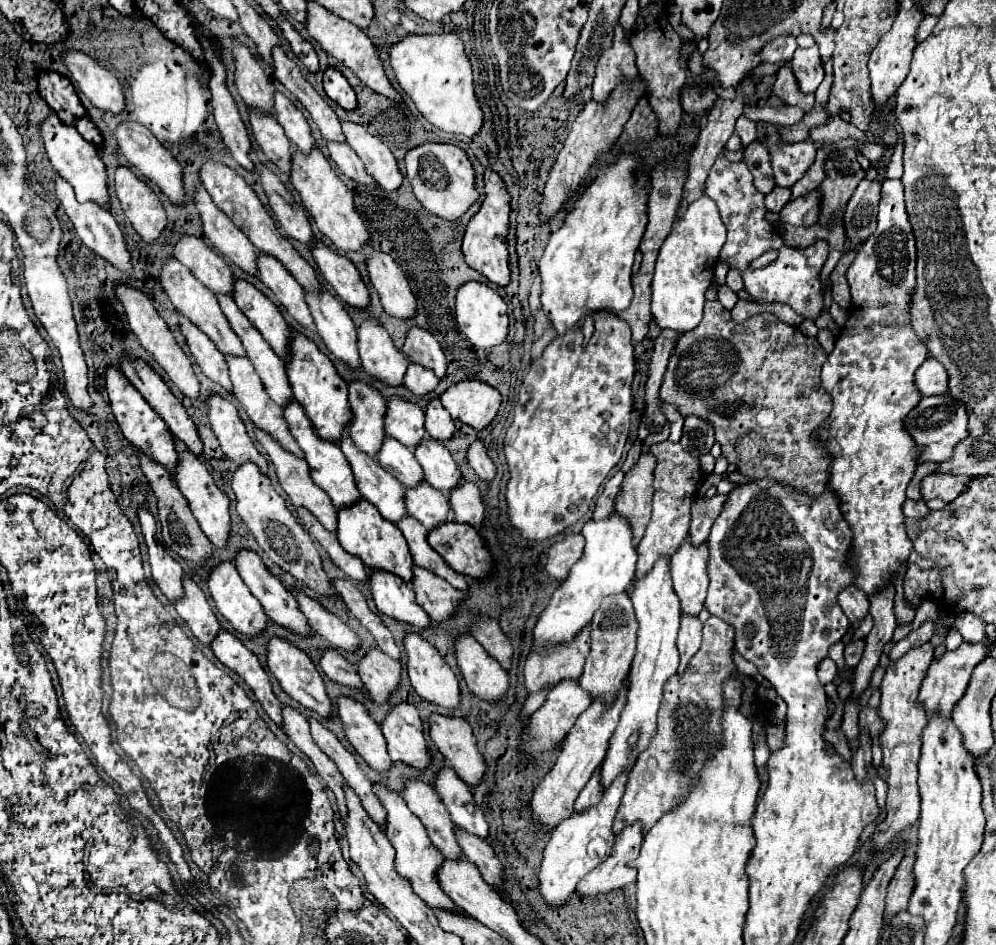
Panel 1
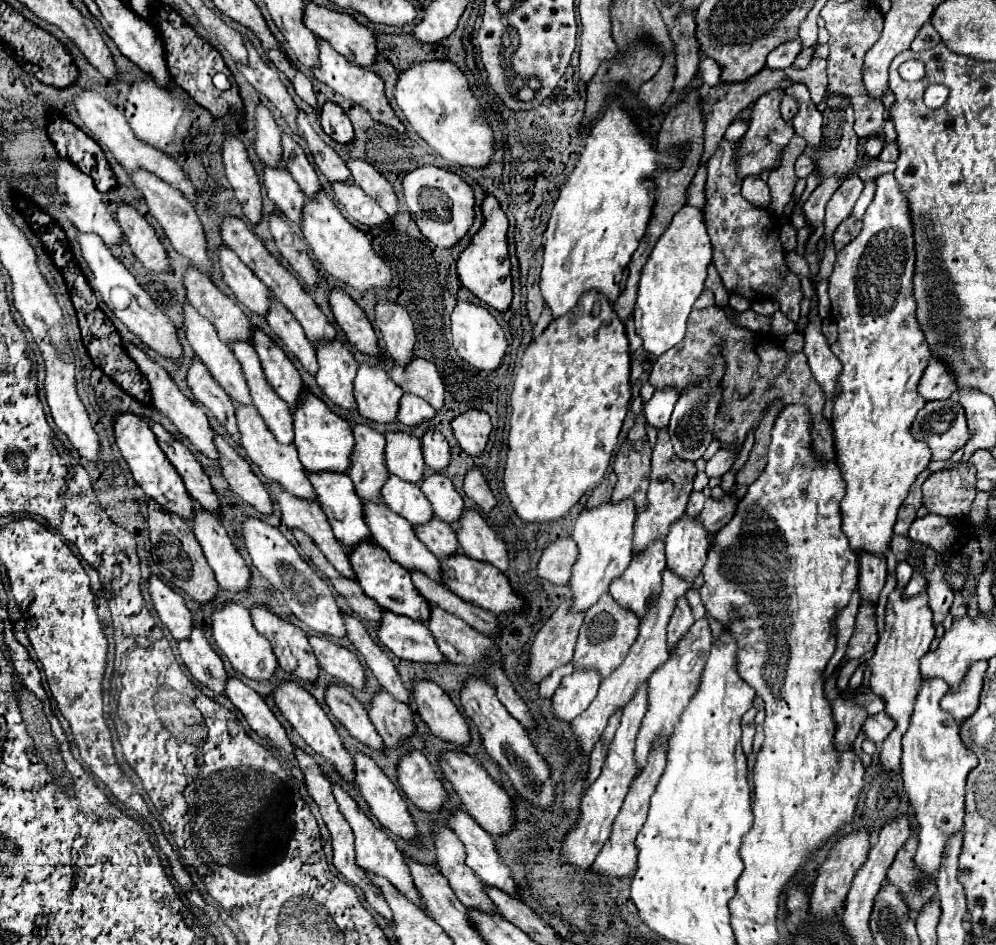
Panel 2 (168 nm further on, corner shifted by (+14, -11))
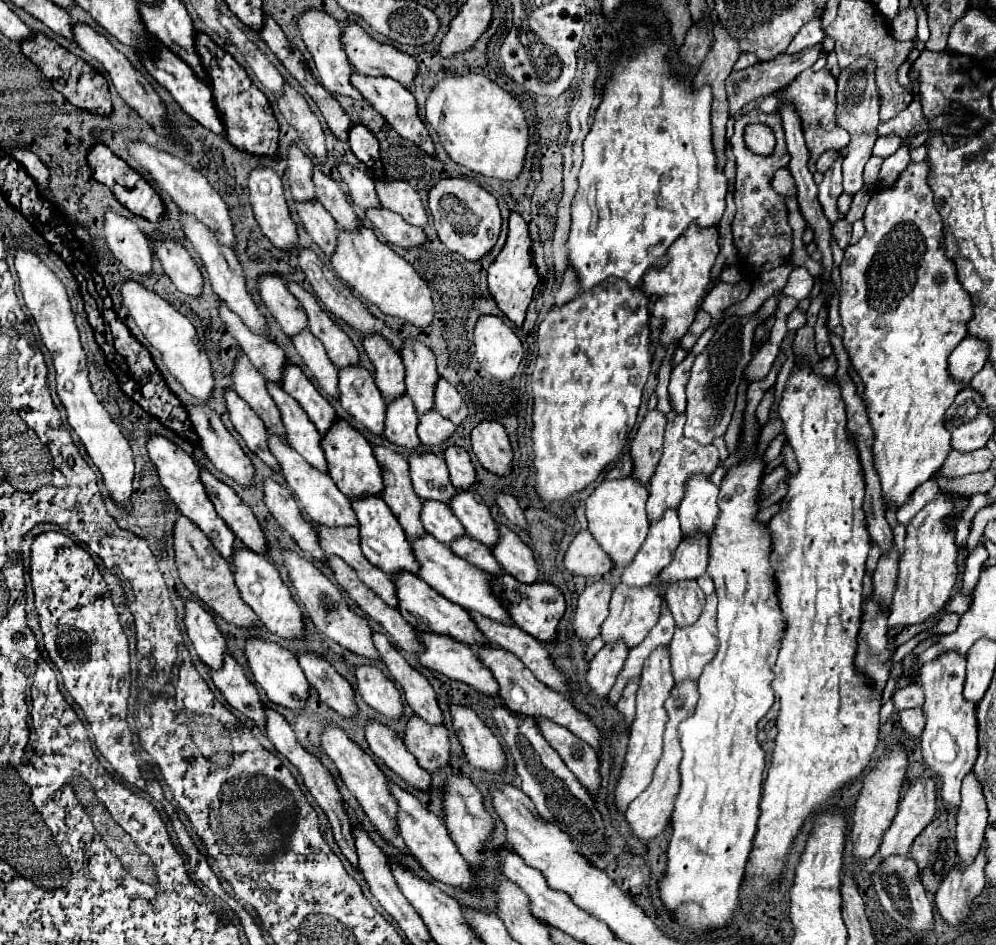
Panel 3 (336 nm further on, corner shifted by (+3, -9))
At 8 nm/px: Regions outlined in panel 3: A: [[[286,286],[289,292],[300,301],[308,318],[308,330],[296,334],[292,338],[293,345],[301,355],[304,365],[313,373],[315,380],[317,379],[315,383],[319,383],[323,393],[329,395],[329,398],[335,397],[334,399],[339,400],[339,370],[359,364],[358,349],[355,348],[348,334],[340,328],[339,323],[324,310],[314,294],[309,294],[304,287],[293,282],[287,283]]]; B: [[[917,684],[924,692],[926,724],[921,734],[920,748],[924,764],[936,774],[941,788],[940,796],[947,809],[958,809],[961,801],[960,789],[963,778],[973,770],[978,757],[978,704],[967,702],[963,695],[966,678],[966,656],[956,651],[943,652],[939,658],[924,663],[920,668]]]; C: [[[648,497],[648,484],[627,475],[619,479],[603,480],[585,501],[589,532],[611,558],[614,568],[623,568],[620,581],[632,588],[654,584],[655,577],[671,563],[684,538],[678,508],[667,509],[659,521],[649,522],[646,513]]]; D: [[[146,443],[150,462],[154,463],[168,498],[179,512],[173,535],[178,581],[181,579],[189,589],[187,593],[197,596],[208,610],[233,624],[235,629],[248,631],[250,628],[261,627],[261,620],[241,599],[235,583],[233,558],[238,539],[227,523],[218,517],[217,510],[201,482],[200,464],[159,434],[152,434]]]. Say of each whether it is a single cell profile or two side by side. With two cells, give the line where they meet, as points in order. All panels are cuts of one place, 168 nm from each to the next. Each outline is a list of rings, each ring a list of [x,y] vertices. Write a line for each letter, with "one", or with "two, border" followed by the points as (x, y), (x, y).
A: two, border (308, 329), (320, 342), (328, 358), (339, 369)
B: one
C: two, border (650, 523), (646, 537), (633, 559), (623, 568)
D: two, border (179, 515), (186, 516), (207, 537), (212, 546), (229, 563), (232, 569)

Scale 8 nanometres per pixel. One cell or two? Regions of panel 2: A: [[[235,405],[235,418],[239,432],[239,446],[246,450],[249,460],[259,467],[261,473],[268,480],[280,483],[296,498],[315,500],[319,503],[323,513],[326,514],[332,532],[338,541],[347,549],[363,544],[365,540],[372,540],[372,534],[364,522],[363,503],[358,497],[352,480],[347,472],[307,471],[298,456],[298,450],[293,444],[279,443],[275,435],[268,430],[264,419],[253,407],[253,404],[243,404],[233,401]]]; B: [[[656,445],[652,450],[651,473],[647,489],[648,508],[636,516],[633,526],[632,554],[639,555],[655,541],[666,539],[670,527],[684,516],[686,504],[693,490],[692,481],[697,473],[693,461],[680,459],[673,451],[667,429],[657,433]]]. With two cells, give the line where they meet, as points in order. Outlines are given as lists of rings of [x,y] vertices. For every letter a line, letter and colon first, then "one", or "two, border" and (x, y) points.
A: two, border (305, 470), (304, 473), (313, 488), (315, 499)
B: one

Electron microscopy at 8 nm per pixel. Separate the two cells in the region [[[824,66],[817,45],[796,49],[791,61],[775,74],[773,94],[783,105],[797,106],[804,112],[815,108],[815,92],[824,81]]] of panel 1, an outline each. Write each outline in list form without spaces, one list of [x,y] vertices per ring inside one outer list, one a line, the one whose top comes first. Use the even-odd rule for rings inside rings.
[[[817,45],[796,49],[788,63],[802,93],[815,94],[825,77],[823,61]]]
[[[788,62],[775,74],[773,94],[783,102],[783,105],[797,106],[804,112],[815,108],[815,94],[802,93],[797,86],[797,78]]]

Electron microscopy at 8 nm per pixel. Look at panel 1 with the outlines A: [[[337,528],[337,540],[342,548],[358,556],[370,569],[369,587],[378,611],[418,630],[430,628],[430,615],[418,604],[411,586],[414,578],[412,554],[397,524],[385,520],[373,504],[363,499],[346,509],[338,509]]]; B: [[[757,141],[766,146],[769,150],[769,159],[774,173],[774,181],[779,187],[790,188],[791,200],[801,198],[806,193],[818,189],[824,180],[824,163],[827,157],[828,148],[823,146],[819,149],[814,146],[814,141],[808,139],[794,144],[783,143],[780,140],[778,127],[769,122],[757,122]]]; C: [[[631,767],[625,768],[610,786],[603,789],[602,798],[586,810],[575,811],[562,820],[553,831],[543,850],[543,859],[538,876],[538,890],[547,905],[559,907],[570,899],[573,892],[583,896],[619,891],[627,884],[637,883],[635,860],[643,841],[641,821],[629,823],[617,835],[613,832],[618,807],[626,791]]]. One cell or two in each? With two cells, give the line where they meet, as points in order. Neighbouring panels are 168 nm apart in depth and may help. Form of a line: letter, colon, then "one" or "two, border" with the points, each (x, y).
A: two, border (370, 569), (389, 571), (410, 583)
B: two, border (817, 149), (813, 162), (790, 188)
C: two, border (615, 835), (609, 854), (575, 886), (575, 890)

